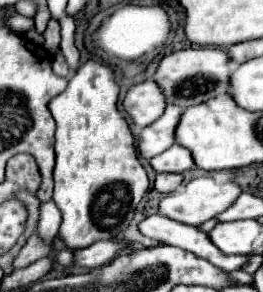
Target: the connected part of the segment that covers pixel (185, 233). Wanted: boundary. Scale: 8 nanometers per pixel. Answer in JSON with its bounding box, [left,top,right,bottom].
[138,214,247,272]

